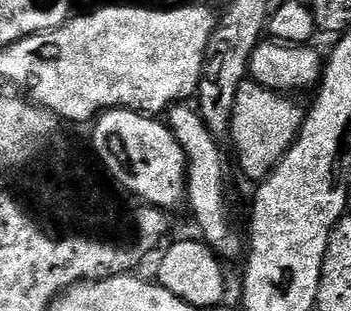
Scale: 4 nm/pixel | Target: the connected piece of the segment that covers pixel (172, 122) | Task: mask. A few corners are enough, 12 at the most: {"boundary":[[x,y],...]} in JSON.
{"boundary":[[192,105],[167,125],[185,153],[185,197],[222,259],[242,253],[221,144]]}

